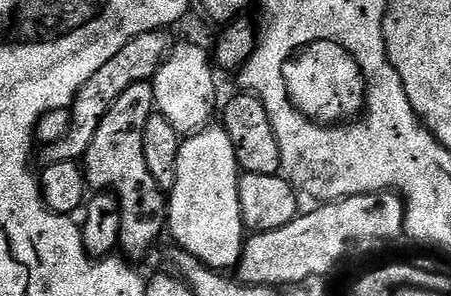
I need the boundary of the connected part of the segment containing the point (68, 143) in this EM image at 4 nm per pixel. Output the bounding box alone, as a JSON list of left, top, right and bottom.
[43,30,174,163]

